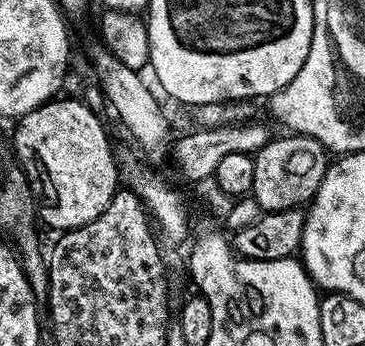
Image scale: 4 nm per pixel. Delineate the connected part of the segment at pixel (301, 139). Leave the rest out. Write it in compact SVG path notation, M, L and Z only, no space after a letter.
M283 134L280 140L268 139L265 147L254 153L253 186L250 195L263 212L280 212L310 205L327 173L329 153L317 138Z

